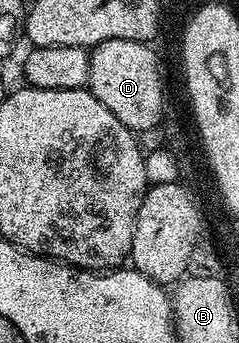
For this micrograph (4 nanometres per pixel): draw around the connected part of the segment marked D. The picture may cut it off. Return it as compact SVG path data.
M114 38L89 51L90 74L86 85L89 92L122 122L122 126L142 134L157 127L166 111L164 80L160 77L160 60L151 43L142 40Z

